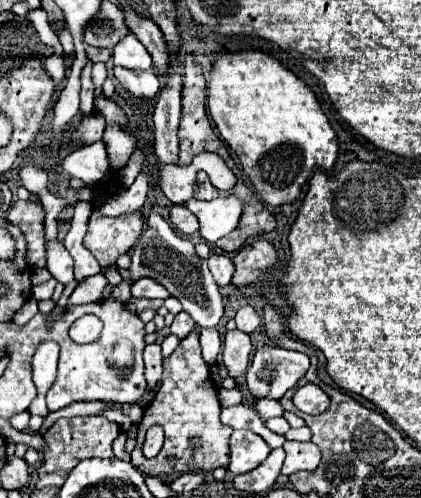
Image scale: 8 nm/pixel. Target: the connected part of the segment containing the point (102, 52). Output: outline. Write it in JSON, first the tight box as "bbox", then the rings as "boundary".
{"bbox":[86,45,110,61],"boundary":[[[86,45],[86,57],[90,59],[90,61],[108,61],[110,59],[110,51],[108,49],[96,49],[96,47],[88,47]]]}

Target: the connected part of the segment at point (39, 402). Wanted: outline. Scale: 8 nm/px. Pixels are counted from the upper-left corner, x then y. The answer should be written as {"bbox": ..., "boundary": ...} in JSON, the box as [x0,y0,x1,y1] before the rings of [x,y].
{"bbox":[28,393,49,417],"boundary":[[[40,393],[40,395],[32,401],[28,411],[30,411],[30,415],[38,415],[42,417],[48,415],[49,410],[46,401],[44,401],[44,393]]]}

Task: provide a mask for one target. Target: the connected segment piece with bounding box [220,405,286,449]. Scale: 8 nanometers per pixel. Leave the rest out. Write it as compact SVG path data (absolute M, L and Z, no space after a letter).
M236 405L236 407L228 407L228 409L222 409L222 415L220 415L222 423L224 425L230 425L232 429L250 429L254 431L256 435L264 437L266 443L276 449L276 447L282 447L284 445L284 437L282 435L276 435L272 433L264 421L260 419L260 415L256 411L252 411L250 407L246 405Z

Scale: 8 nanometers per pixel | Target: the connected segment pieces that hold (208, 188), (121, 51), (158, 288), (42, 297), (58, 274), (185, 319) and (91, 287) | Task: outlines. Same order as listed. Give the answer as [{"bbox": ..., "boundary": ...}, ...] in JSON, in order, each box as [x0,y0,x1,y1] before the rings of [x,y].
[{"bbox":[196,171,224,201],"boundary":[[[198,171],[198,185],[200,185],[200,189],[196,191],[196,197],[198,197],[198,200],[212,201],[212,199],[216,199],[216,197],[224,195],[224,191],[216,189],[216,187],[210,183],[208,175],[206,175],[206,173],[202,173],[202,171]]]},{"bbox":[112,33,152,71],"boundary":[[[130,33],[112,49],[112,61],[116,67],[126,67],[132,71],[152,69],[152,57],[144,45]]]},{"bbox":[132,279,170,299],"boundary":[[[138,279],[132,285],[132,297],[150,297],[150,299],[166,299],[170,293],[154,279]]]},{"bbox":[32,281,56,301],"boundary":[[[46,281],[46,283],[33,287],[35,288],[32,288],[32,297],[37,301],[46,301],[46,299],[50,299],[52,297],[54,287],[56,287],[56,281]]]},{"bbox":[46,241,74,285],"boundary":[[[58,241],[46,243],[46,251],[48,251],[48,265],[46,265],[46,269],[54,275],[54,279],[60,281],[62,285],[72,283],[74,281],[72,257],[64,249],[64,245],[58,243]]]},{"bbox":[170,311,194,339],"boundary":[[[180,311],[178,315],[176,315],[176,319],[174,319],[174,323],[170,325],[170,331],[174,333],[174,335],[178,335],[180,339],[184,339],[192,329],[194,329],[194,321],[190,319],[190,315],[186,313],[186,311]]]},{"bbox":[66,273,108,307],"boundary":[[[102,273],[88,277],[88,279],[86,279],[84,283],[80,283],[80,285],[74,289],[74,293],[68,297],[66,307],[98,301],[98,299],[102,297],[102,289],[104,289],[106,285],[108,285],[108,279],[106,279],[106,275],[102,275]]]}]

